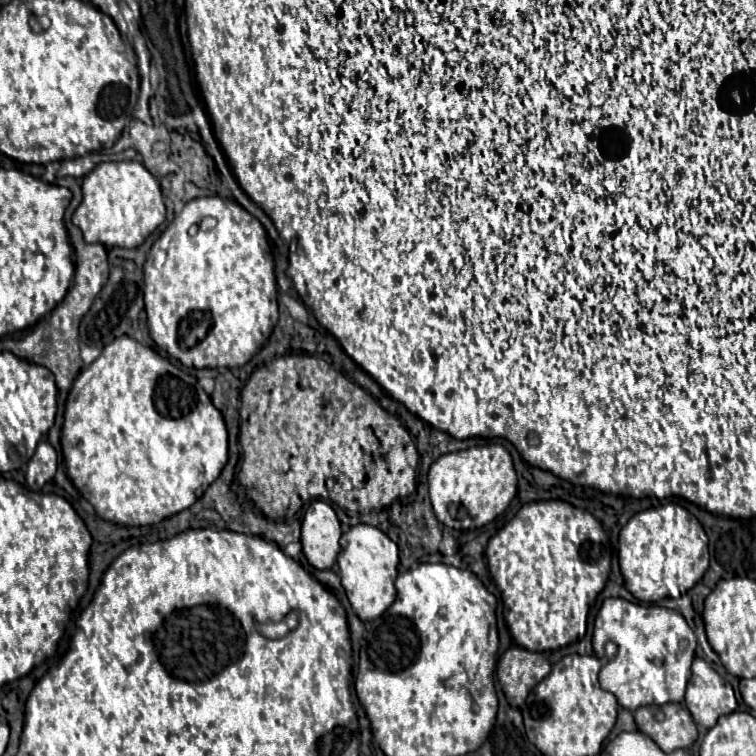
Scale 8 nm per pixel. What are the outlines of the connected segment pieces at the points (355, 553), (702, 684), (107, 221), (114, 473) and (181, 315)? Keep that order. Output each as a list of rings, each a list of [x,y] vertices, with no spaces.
[[[357,524],[341,536],[341,554],[337,558],[339,578],[347,592],[347,598],[355,614],[363,620],[375,620],[381,616],[395,600],[395,578],[399,566],[397,544],[379,528],[369,524]]]
[[[696,657],[687,682],[685,706],[697,724],[713,728],[721,714],[730,714],[737,709],[737,701],[732,686],[709,662]]]
[[[103,162],[83,178],[83,202],[73,214],[73,224],[81,228],[85,242],[135,248],[161,222],[165,222],[161,186],[141,162]]]
[[[121,336],[75,378],[65,404],[61,450],[71,482],[103,520],[147,526],[187,510],[217,480],[227,464],[227,426],[195,376],[175,368],[149,346]]]
[[[205,196],[205,198],[195,198],[195,200],[187,202],[185,208],[181,210],[181,214],[174,218],[167,230],[153,242],[147,256],[149,258],[145,260],[143,266],[143,272],[145,273],[144,308],[147,312],[149,334],[151,334],[151,338],[155,340],[155,344],[159,348],[163,348],[171,356],[175,356],[181,364],[193,366],[193,368],[221,368],[221,366],[223,368],[239,368],[239,366],[245,366],[261,350],[261,346],[267,342],[267,338],[269,338],[269,334],[271,334],[271,330],[274,329],[279,318],[277,284],[275,284],[275,272],[273,272],[275,262],[273,262],[273,256],[271,256],[271,247],[265,228],[243,206],[239,206],[235,200],[227,200],[227,198],[219,198],[219,196]]]

